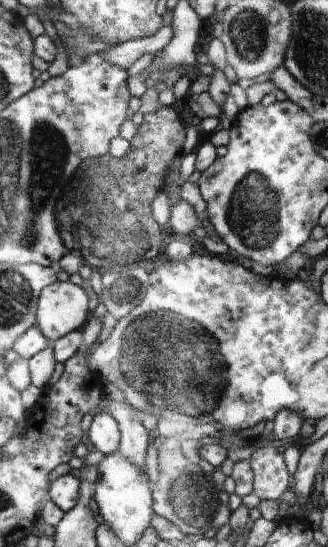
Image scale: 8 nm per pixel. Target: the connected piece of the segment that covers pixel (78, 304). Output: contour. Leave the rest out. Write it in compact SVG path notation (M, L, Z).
M55 281L40 293L36 325L50 344L79 330L89 314L87 292L70 281Z

